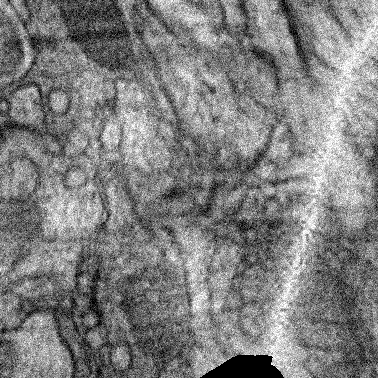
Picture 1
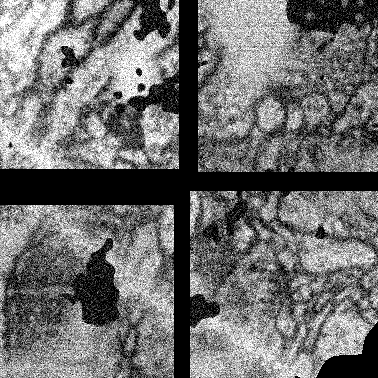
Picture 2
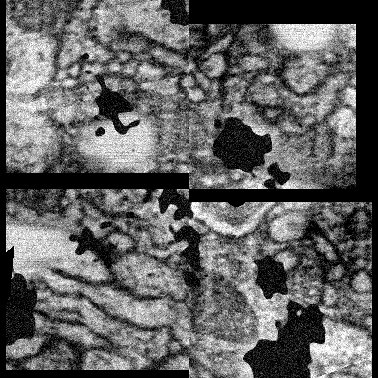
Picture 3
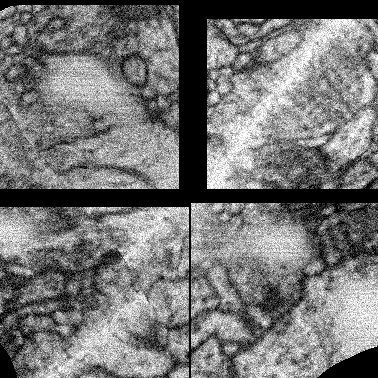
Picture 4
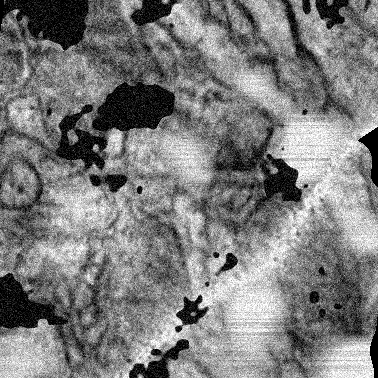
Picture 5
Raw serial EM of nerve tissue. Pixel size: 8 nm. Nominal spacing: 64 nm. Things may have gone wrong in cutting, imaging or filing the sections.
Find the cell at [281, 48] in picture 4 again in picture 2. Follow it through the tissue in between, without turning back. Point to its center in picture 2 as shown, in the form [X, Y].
[285, 324]

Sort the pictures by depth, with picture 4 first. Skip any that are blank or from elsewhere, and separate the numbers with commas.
4, 3, 1, 5, 2

